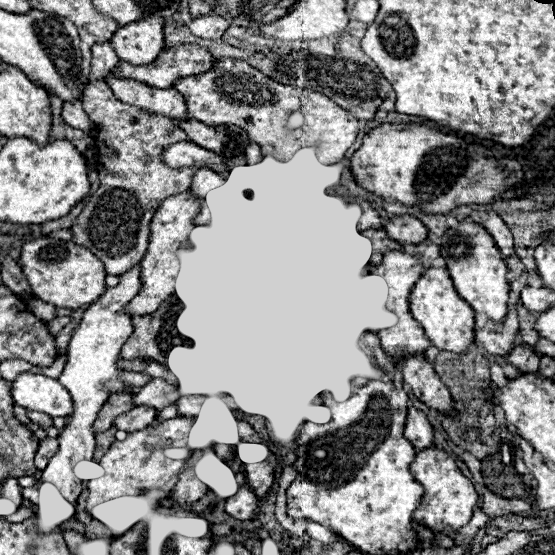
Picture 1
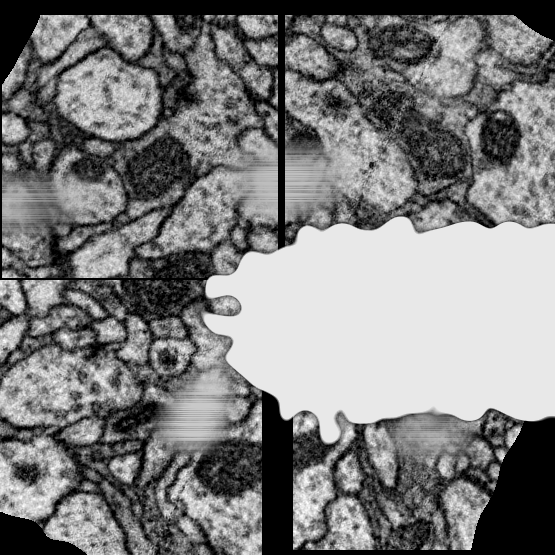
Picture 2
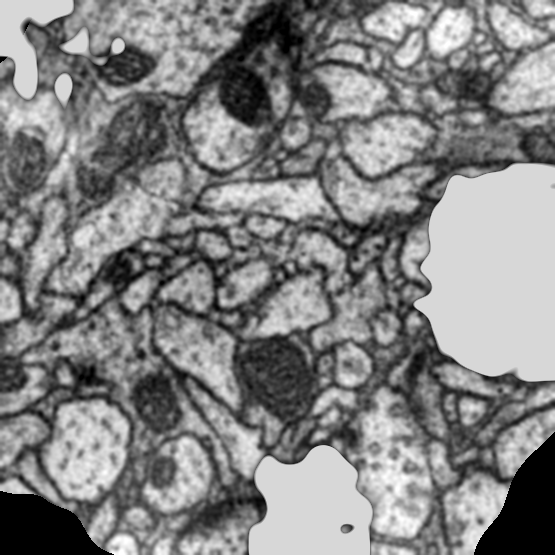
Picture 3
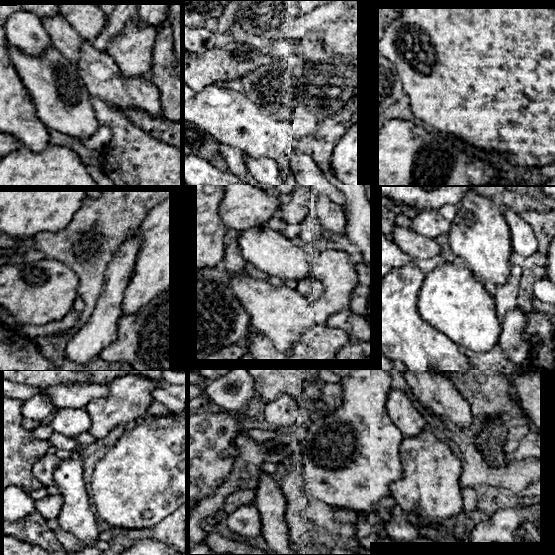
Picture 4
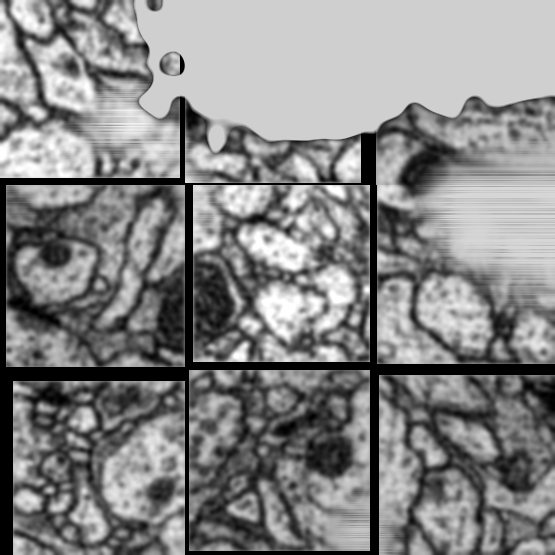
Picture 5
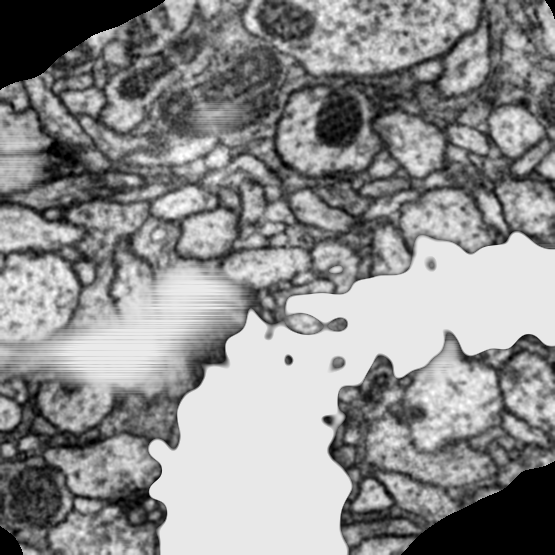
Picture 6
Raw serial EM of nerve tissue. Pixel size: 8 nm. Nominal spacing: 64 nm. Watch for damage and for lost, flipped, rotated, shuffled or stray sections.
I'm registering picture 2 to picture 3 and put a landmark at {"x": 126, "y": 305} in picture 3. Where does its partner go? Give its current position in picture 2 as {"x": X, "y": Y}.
{"x": 256, "y": 139}

